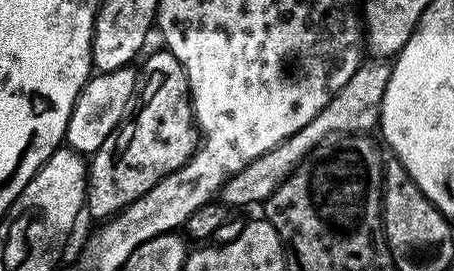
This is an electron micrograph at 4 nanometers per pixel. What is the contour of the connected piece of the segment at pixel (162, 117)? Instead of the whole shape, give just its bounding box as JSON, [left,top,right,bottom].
[86,49,202,221]

